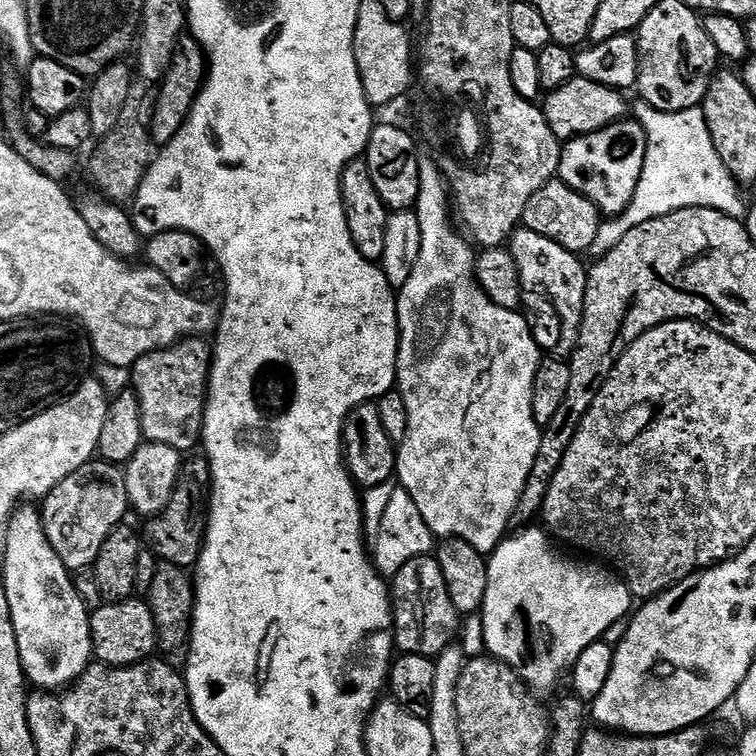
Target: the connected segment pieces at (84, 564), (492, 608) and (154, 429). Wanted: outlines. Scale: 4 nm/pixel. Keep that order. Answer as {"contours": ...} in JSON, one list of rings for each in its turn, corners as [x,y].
{"contours":[[[[102,459],[83,464],[81,468],[74,470],[74,474],[70,474],[70,478],[62,478],[62,482],[58,482],[58,486],[54,486],[54,490],[50,490],[50,494],[43,497],[42,504],[46,538],[60,561],[64,563],[64,567],[72,574],[79,574],[95,565],[106,538],[110,538],[112,531],[125,523],[124,515],[129,515],[130,512],[123,471],[117,465]]],[[[528,526],[517,532],[517,536],[501,540],[496,551],[487,557],[488,581],[482,609],[484,644],[488,647],[487,655],[511,668],[525,688],[533,693],[548,692],[559,682],[560,675],[576,663],[586,646],[603,641],[604,635],[633,611],[634,597],[623,579],[603,576],[592,564],[575,564],[556,556],[543,527]]],[[[189,338],[181,340],[178,344],[172,344],[169,348],[163,348],[158,352],[138,358],[138,362],[133,364],[130,369],[130,388],[135,392],[140,409],[142,410],[142,430],[144,431],[145,441],[161,444],[162,446],[170,446],[174,450],[178,450],[182,454],[188,454],[193,451],[192,447],[201,443],[204,434],[204,405],[208,402],[208,375],[212,372],[212,348],[209,345],[204,345],[205,341],[200,338]]]]}

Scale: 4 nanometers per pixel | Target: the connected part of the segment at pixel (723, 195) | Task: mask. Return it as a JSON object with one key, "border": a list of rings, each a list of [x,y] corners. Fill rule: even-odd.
{"border":[[[643,102],[638,106],[636,120],[647,134],[646,162],[643,163],[642,174],[630,206],[621,216],[609,217],[601,223],[598,234],[586,253],[593,261],[603,259],[638,226],[669,216],[680,209],[714,209],[736,219],[741,219],[747,213],[748,204],[740,194],[740,186],[726,170],[714,148],[703,107],[662,112],[655,111]]]}

